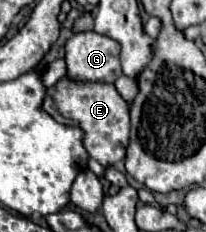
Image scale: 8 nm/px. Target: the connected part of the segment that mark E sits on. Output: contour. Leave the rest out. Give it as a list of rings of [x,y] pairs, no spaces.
[[[62,77],[54,87],[48,89],[44,99],[44,109],[62,125],[68,125],[68,119],[78,125],[86,137],[84,147],[88,155],[102,165],[114,165],[116,161],[126,157],[128,133],[130,133],[130,117],[128,103],[116,91],[112,83],[100,81],[74,81],[70,77]]]

